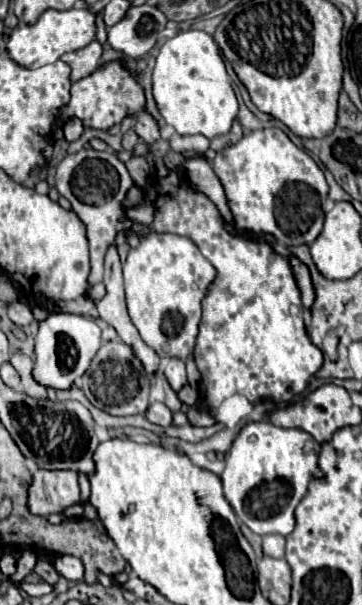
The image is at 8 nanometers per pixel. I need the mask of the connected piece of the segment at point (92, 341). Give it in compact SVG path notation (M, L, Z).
M51 312L39 322L39 332L35 336L35 370L33 376L39 384L49 388L69 388L75 378L79 378L91 364L93 356L101 346L101 328L93 318Z

